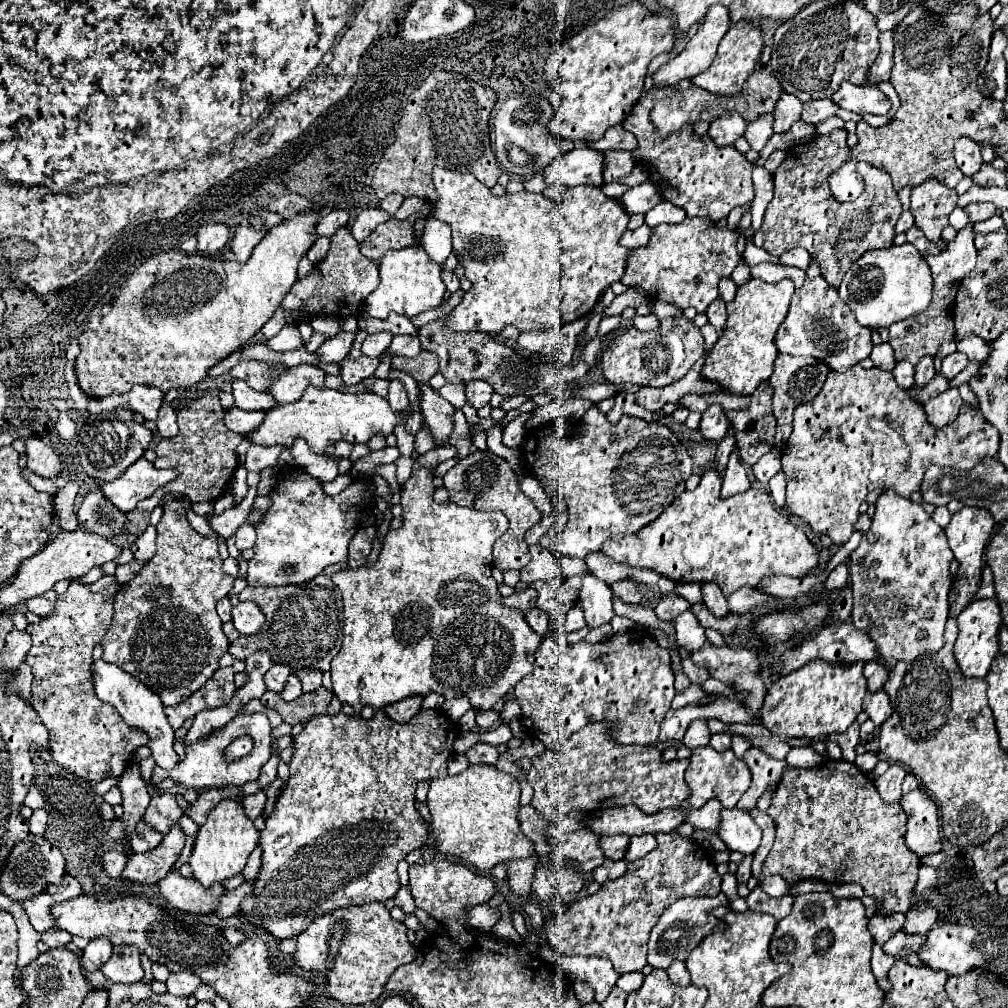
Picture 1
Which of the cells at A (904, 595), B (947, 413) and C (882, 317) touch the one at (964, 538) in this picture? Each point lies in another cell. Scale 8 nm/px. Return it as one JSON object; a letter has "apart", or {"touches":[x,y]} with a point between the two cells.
{"A":{"touches":[949,544]},"B":"apart","C":"apart"}

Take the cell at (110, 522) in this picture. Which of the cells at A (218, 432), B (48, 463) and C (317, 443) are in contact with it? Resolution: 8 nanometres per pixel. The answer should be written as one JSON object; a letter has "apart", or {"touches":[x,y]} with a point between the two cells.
{"A":{"touches":[123,526]},"B":"apart","C":"apart"}

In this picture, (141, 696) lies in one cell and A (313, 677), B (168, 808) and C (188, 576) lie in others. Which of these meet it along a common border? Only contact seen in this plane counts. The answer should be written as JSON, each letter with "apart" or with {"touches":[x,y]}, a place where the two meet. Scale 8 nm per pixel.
{"A":"apart","B":"apart","C":{"touches":[136,678]}}

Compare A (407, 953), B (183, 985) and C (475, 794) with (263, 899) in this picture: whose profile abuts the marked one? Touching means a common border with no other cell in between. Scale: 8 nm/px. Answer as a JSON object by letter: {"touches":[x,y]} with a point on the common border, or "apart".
{"A":{"touches":[336,909]},"B":"apart","C":{"touches":[438,777]}}

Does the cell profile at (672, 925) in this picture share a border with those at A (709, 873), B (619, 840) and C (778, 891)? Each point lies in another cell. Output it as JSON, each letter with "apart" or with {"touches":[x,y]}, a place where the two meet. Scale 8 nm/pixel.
{"A":{"touches":[665,911]},"B":"apart","C":"apart"}

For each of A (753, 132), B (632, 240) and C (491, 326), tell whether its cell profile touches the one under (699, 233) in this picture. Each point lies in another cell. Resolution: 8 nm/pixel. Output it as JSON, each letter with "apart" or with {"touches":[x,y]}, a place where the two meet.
{"A":"apart","B":{"touches":[645,244]},"C":{"touches":[626,265]}}

